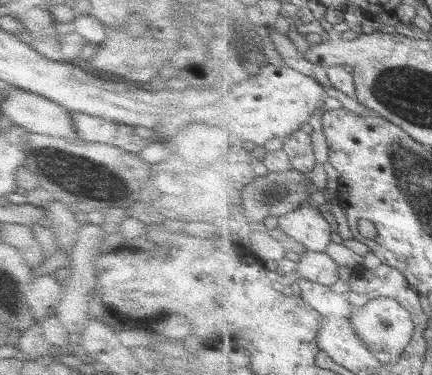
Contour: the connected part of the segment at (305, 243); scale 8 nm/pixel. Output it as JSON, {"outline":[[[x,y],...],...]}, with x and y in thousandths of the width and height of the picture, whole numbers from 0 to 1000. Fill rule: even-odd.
{"outline":[[[706,539],[688,560],[660,571],[646,584],[648,608],[669,627],[683,645],[715,669],[757,672],[762,651],[771,648],[771,613],[757,581],[748,576],[748,555],[727,539]]]}

